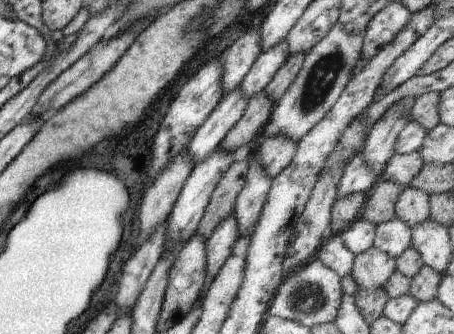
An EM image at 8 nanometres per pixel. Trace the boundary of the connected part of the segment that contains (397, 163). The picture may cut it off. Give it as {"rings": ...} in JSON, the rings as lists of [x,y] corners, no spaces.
{"rings":[[[417,151],[403,155],[396,153],[385,166],[380,179],[402,185],[403,187],[410,187],[410,183],[425,166],[424,159]]]}

